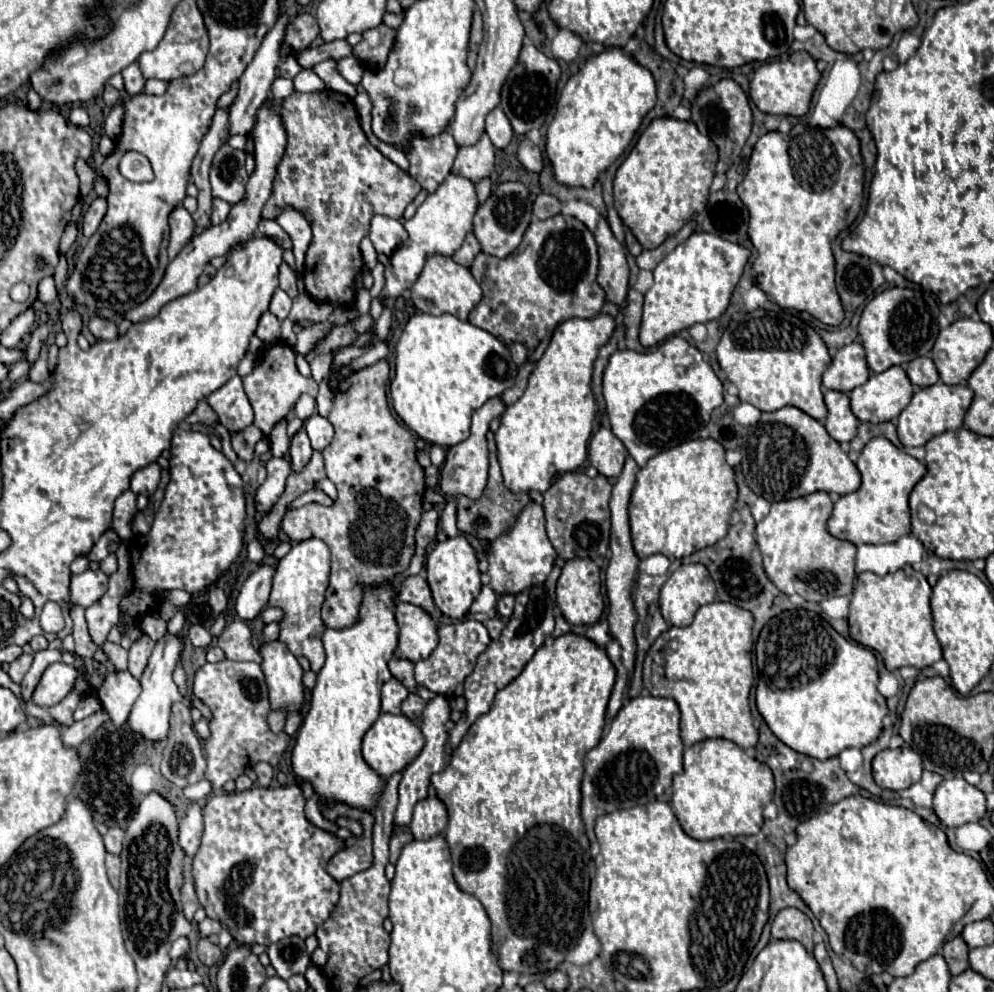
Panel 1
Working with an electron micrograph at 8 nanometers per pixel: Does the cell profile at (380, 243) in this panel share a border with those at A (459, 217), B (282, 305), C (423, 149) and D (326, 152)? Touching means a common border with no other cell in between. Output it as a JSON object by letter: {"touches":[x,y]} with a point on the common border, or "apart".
{"A":{"touches":[402,241]},"B":"apart","C":"apart","D":{"touches":[383,215]}}

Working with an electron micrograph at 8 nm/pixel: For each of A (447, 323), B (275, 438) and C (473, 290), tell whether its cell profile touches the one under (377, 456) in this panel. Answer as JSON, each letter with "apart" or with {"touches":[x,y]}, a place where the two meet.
{"A":{"touches":[395,414]},"B":"apart","C":"apart"}

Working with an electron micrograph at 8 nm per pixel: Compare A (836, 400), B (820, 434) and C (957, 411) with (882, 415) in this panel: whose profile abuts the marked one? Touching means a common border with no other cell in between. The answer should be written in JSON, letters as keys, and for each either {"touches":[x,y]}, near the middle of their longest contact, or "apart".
{"A":{"touches":[851,409]},"B":"apart","C":{"touches":[906,405]}}

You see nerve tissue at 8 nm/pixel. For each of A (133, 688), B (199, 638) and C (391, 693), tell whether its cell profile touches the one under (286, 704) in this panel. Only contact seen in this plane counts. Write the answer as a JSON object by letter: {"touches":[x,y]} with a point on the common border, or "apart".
{"A":"apart","B":"apart","C":"apart"}

